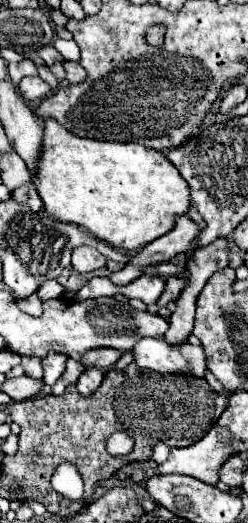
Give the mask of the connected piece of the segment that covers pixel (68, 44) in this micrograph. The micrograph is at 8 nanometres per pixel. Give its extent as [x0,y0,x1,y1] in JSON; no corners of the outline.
[54,39,78,61]

